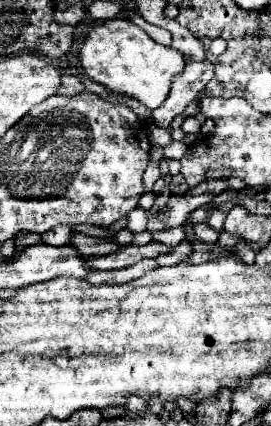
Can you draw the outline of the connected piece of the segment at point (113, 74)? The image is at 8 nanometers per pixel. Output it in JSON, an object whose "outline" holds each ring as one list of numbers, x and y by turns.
{"outline":[[112,19,110,20,105,21,104,26,100,27,100,32,91,31,88,39,84,41,82,67,86,75,114,93,134,97,148,109,158,109,170,93,172,79,184,71,182,53,174,51,172,47,158,45,132,21,131,29,120,30,119,25,113,27]]}

